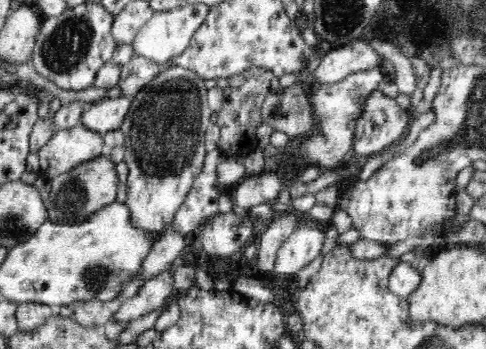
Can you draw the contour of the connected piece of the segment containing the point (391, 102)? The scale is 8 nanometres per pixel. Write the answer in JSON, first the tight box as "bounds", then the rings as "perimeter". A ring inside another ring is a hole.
{"bounds":[352,86,411,156],"perimeter":[[[378,86],[368,97],[364,98],[363,108],[360,109],[359,118],[355,122],[352,155],[374,156],[392,147],[392,144],[398,143],[398,140],[404,136],[408,120],[411,119],[407,110],[400,108],[396,100],[384,96],[381,92],[381,86]]]}

